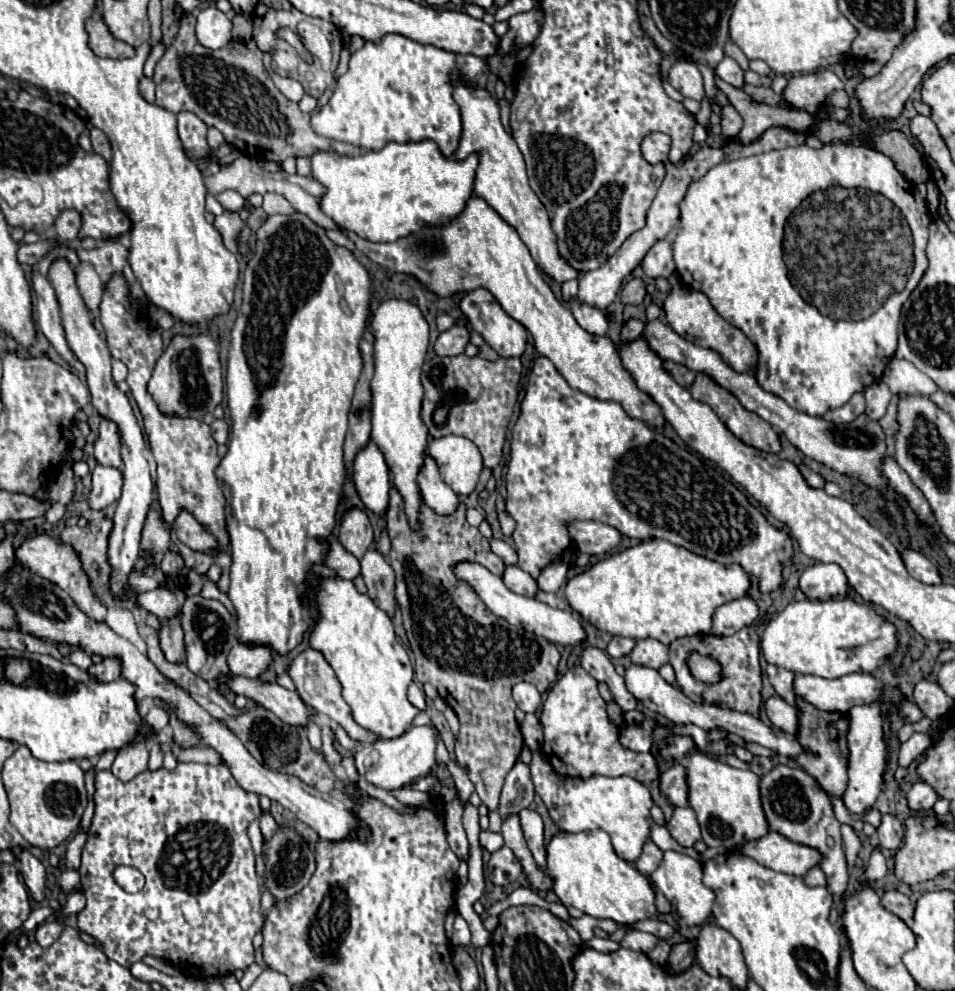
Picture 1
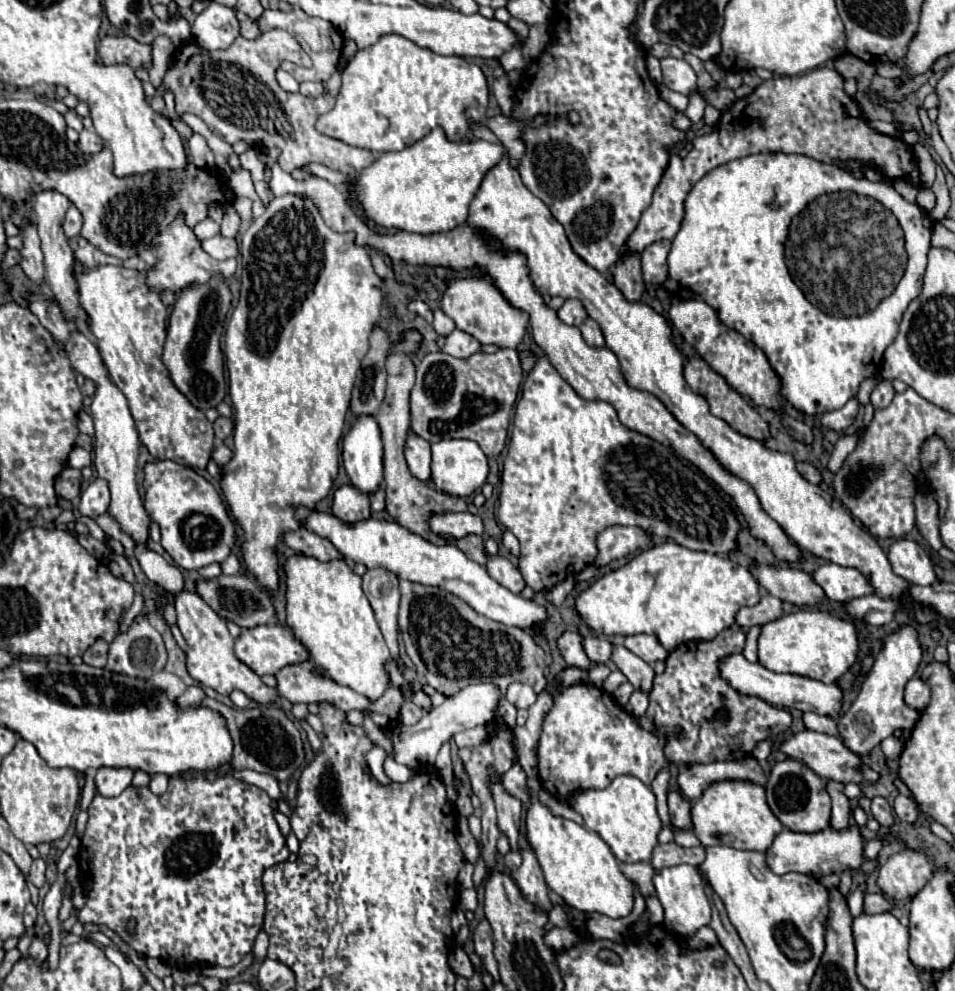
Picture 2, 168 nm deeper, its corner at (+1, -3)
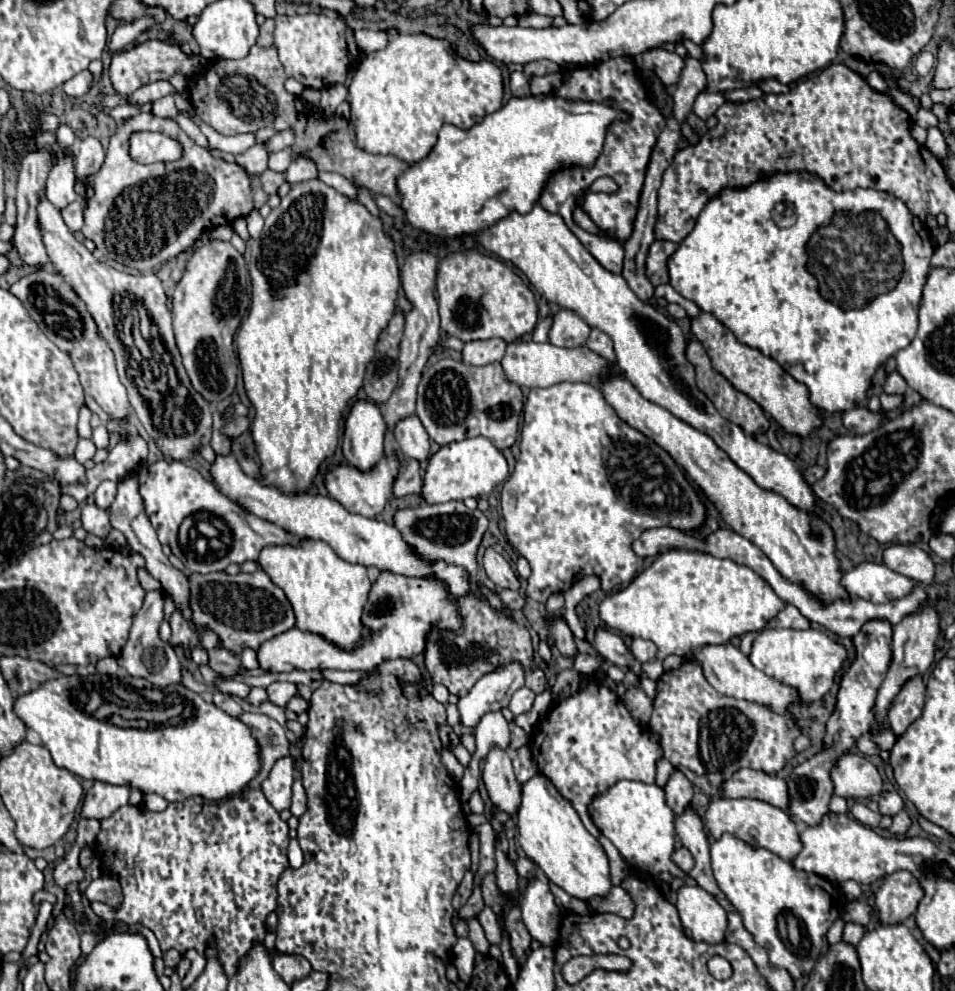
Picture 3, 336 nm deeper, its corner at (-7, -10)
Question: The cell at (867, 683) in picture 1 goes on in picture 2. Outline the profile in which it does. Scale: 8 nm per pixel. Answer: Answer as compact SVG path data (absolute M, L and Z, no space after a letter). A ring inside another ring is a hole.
M730 655L724 659L724 663L720 665L720 673L722 677L740 693L746 695L754 695L764 699L766 703L772 705L780 705L780 707L796 707L800 711L812 711L816 715L826 715L826 717L838 717L842 711L842 701L844 701L844 693L840 689L840 685L836 683L822 683L810 677L800 677L800 675L780 675L774 673L758 663L750 663L744 659L744 655Z

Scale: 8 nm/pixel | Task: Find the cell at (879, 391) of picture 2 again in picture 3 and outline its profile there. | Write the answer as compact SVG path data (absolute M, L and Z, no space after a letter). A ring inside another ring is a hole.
M892 372L886 376L886 384L884 384L886 394L904 394L906 390L908 390L906 380L898 372Z

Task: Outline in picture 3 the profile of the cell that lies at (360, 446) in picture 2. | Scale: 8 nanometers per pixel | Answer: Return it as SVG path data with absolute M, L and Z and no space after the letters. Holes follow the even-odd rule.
M356 400L344 422L342 454L348 464L370 470L384 456L386 422L380 408L368 400Z

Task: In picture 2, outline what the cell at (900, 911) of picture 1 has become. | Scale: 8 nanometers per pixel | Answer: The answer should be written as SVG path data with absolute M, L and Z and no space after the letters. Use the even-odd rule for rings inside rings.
M882 893L864 897L864 911L866 913L886 913L886 911L892 911L892 909L894 909L894 905Z

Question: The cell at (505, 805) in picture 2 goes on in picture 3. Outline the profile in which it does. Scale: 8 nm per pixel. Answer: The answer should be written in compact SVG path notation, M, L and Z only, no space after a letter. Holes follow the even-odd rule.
M492 746L484 760L482 778L484 778L486 790L488 790L494 806L498 810L514 816L516 808L520 804L520 784L514 778L510 754L498 746Z

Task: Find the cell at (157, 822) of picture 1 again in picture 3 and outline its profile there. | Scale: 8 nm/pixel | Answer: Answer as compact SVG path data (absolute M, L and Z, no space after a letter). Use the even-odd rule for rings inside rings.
M246 788L244 792L236 794L236 796L230 796L226 800L220 800L220 802L194 802L194 800L186 800L186 802L174 802L174 804L168 804L168 808L164 812L146 812L142 810L140 806L122 806L114 816L106 818L100 822L102 824L102 830L98 834L98 840L96 840L96 852L100 852L100 858L104 862L104 868L108 874L116 876L120 880L120 886L122 886L122 892L124 892L124 900L122 904L114 910L102 902L92 902L92 910L98 918L102 918L104 922L112 924L112 922L128 922L128 924L142 924L146 928L150 928L158 942L160 942L160 948L162 952L170 950L170 948L176 948L180 954L184 954L188 948L196 948L200 954L204 954L206 946L212 942L212 946L218 950L218 956L220 956L220 962L226 970L226 974L234 974L236 968L238 968L238 960L240 956L244 956L252 942L258 942L258 940L264 940L266 936L266 916L270 912L276 910L276 898L278 898L278 892L276 892L276 884L280 874L288 868L288 858L286 858L286 852L288 852L288 824L278 816L278 812L270 806L270 802L264 798L262 790L252 790L252 788Z

